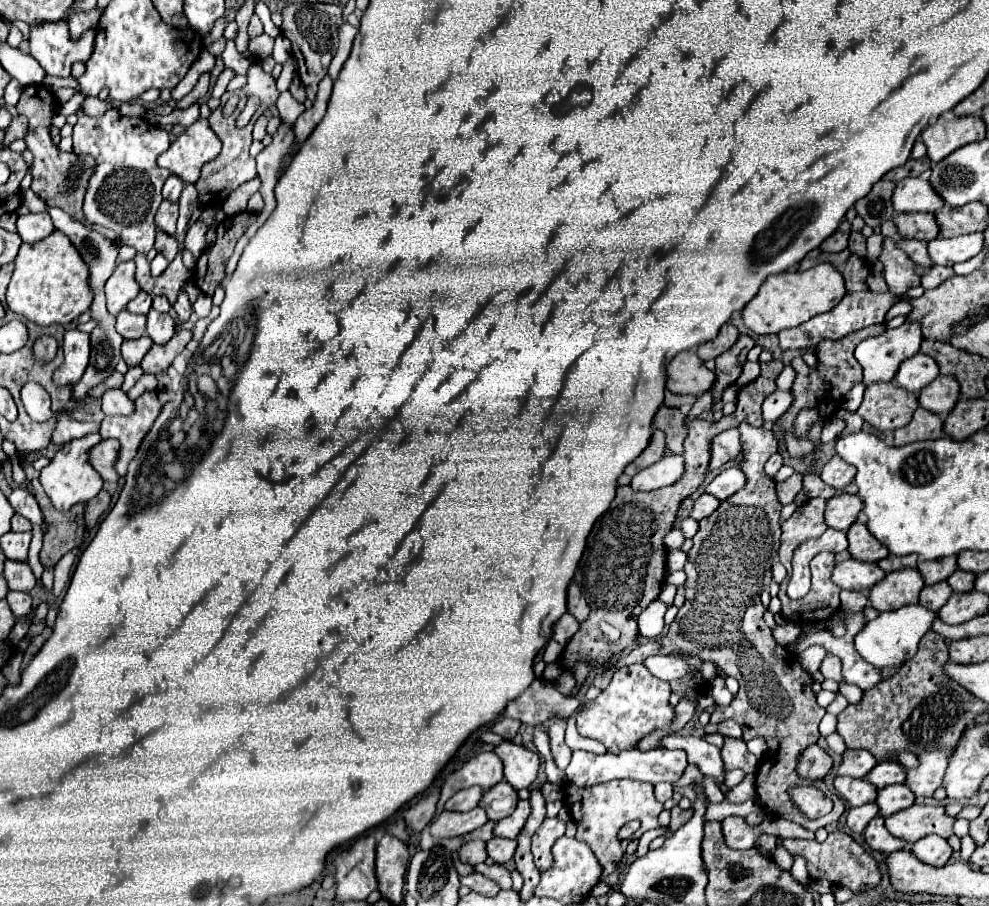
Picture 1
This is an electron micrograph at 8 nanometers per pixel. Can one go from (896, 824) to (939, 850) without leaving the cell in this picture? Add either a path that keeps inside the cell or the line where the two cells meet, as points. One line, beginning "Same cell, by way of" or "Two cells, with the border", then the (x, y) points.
Two cells, with the border (910, 846), (915, 844), (915, 841), (919, 841), (919, 839), (932, 834), (947, 840)

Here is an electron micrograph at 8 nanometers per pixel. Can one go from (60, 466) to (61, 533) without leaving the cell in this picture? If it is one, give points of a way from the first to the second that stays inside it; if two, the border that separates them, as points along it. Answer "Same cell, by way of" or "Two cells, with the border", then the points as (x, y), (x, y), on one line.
Two cells, with the border (39, 478), (45, 493), (49, 496), (55, 509), (62, 512), (70, 511), (76, 504), (86, 502)

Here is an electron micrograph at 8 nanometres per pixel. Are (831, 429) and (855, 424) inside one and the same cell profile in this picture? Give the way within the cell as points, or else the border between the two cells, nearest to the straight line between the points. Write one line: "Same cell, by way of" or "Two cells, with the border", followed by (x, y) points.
Two cells, with the border (833, 416), (837, 417), (838, 419), (842, 419), (846, 422), (846, 428), (843, 430), (841, 434)

